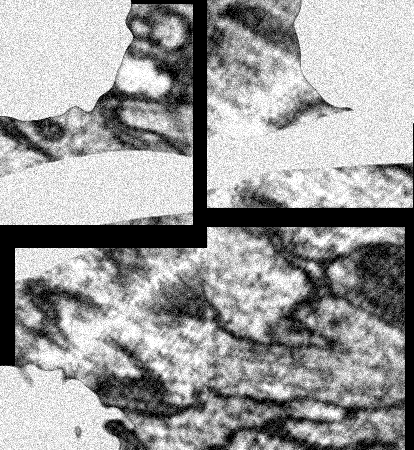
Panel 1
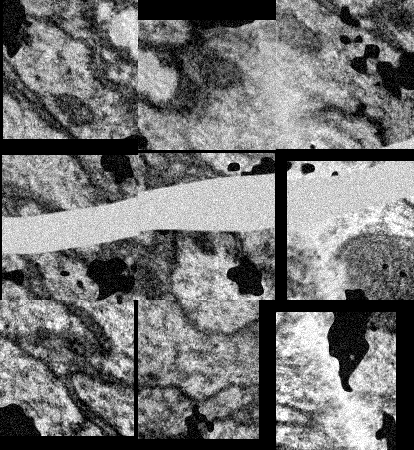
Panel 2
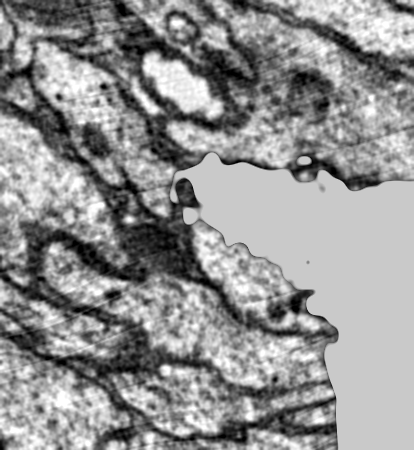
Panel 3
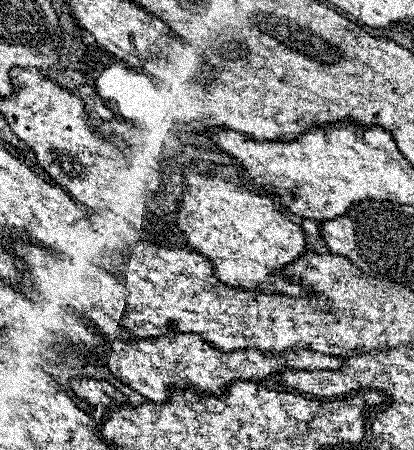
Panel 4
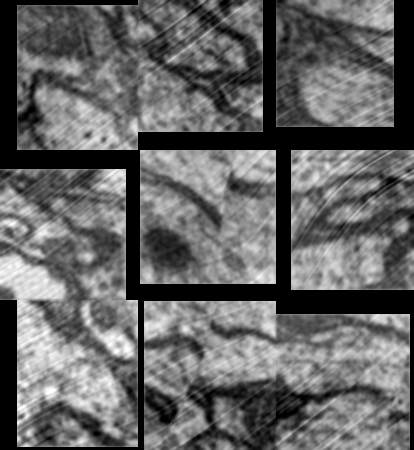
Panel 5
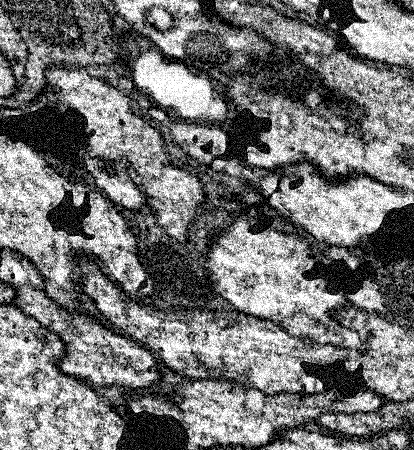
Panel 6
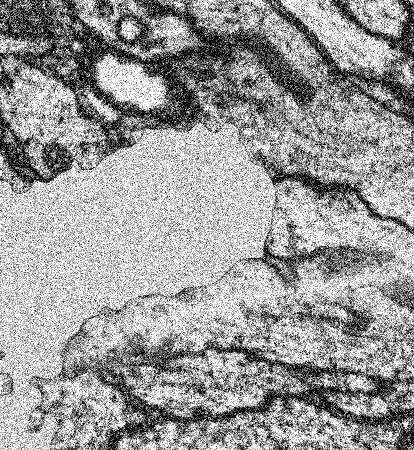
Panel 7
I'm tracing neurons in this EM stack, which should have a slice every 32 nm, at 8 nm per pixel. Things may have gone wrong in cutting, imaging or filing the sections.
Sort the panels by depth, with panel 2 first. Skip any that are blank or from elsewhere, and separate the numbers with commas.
2, 4, 1, 7, 3, 5, 6

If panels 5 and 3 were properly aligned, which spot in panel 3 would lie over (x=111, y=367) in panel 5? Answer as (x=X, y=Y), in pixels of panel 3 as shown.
(x=104, y=194)

